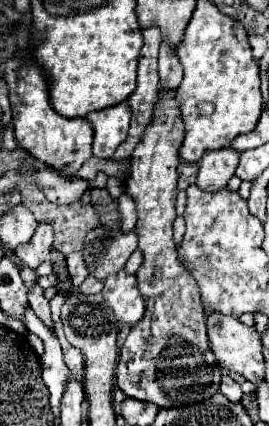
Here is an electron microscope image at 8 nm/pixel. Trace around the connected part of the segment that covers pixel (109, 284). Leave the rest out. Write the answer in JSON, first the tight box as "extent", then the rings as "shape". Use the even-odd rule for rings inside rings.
{"extent":[100,270,144,328],"shape":[[[124,270],[108,276],[100,294],[120,324],[132,328],[140,322],[144,314],[144,300],[136,288],[136,276],[130,276]]]}

